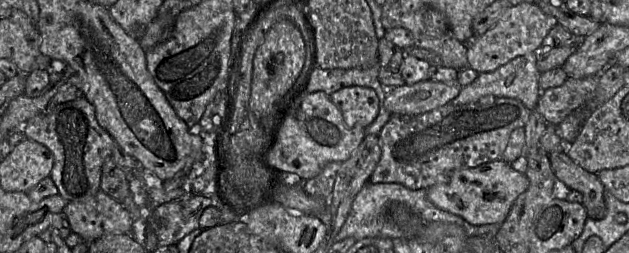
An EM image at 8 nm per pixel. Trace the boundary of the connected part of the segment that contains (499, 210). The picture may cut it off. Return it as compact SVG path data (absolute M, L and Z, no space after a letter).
M502 159L490 161L477 167L462 168L454 171L444 182L436 183L427 188L427 198L436 207L462 217L475 226L502 224L516 199L529 187L526 174L514 170L511 165Z

